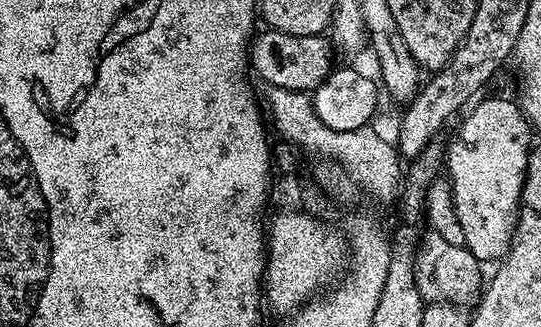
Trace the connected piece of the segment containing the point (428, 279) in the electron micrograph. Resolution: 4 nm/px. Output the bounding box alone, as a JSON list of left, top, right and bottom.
[415,230,485,309]

